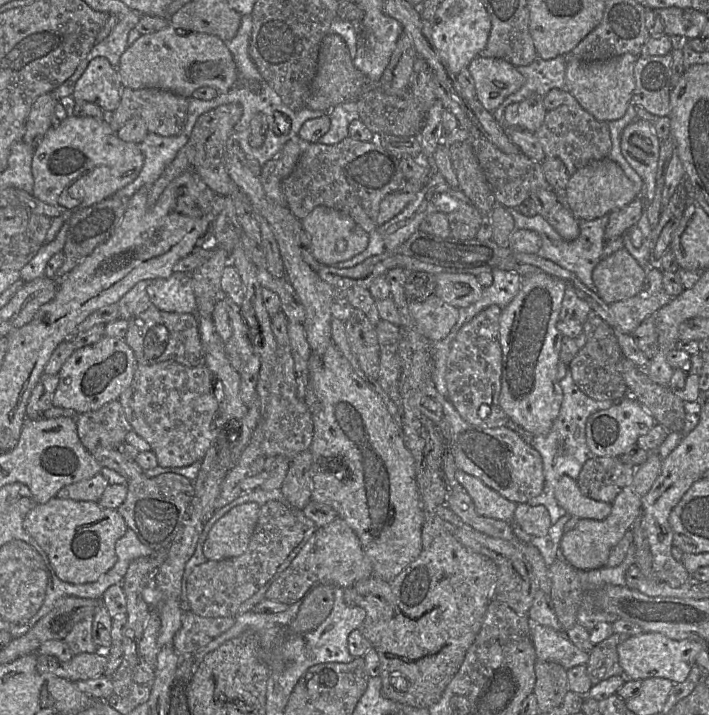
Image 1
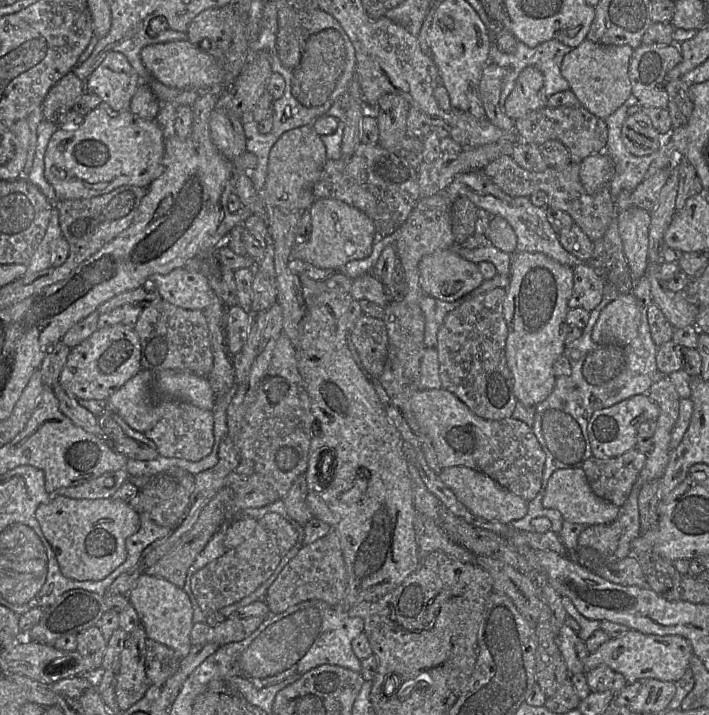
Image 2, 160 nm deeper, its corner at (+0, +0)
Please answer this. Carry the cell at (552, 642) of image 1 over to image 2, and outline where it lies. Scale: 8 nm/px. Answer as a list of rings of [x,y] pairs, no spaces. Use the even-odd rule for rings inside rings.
[[[629,629],[617,638],[610,638],[585,661],[586,672],[605,664],[624,676],[628,684],[645,679],[676,682],[689,667],[692,656],[691,643],[678,635],[659,636]]]

